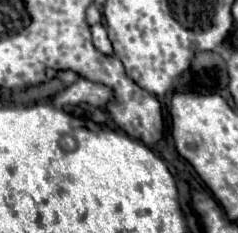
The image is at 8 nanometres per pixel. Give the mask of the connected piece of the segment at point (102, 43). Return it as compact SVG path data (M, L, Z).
M101 22L91 26L91 34L93 34L93 46L95 46L99 52L113 54L113 50L111 50L111 42L109 42L109 38L107 38L107 30L105 30L105 26L103 26Z

